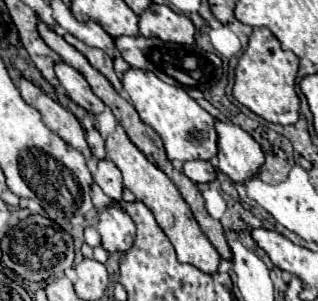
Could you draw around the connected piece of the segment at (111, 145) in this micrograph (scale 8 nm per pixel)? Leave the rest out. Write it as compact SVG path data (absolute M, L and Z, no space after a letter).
M116 125L116 129L106 137L106 157L110 161L114 161L116 167L122 171L124 185L136 195L136 199L140 199L152 211L156 223L160 225L160 229L166 233L166 237L174 245L176 253L178 253L178 261L190 263L204 273L216 273L218 265L220 265L220 253L208 241L208 237L202 233L198 221L192 217L192 211L186 205L186 201L182 199L176 185L172 185L172 181L168 181L166 173L162 169L158 169L156 165L152 165L152 161L148 161L148 157L144 157L144 153L140 153L140 149L136 149L136 145L124 133L122 125Z

